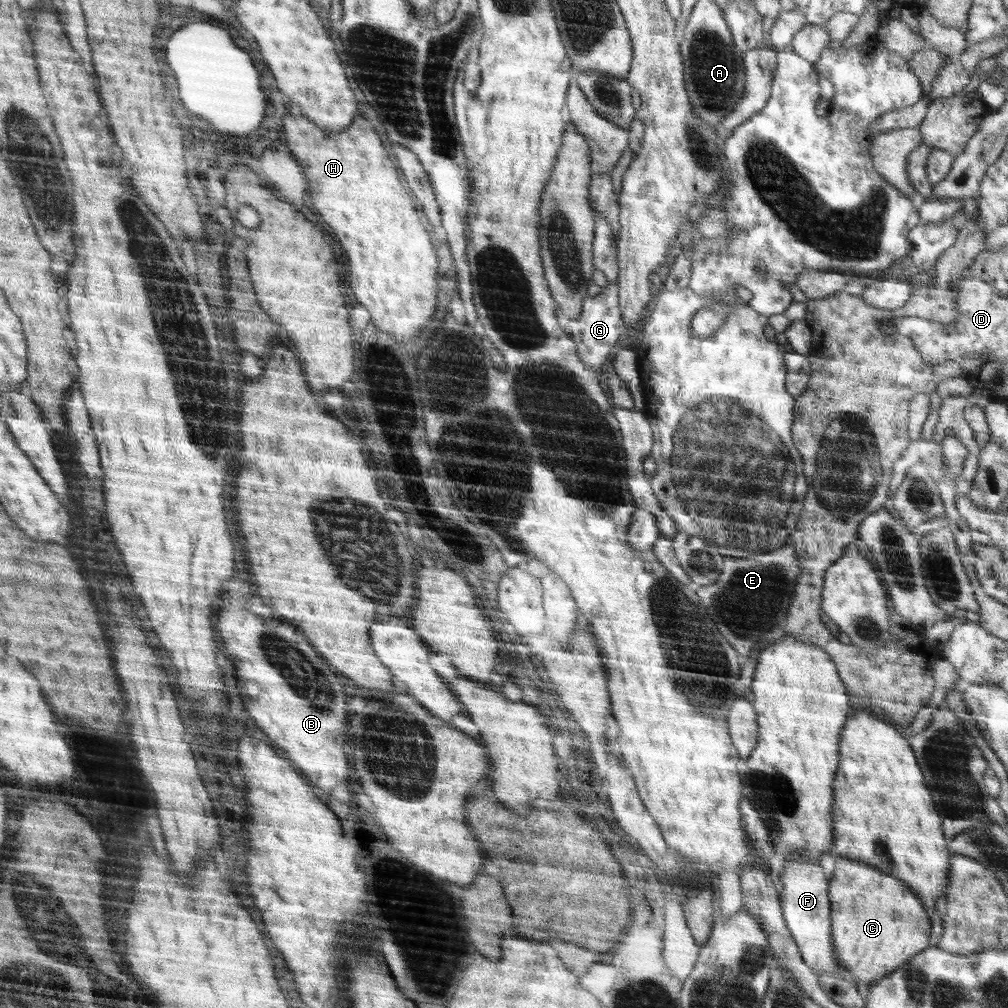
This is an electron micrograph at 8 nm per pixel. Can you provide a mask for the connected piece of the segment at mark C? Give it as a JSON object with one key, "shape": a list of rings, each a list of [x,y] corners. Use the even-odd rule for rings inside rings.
{"shape":[[[839,857],[831,880],[832,943],[840,965],[856,986],[872,985],[905,965],[928,946],[932,924],[924,903],[902,879],[880,869]]]}

